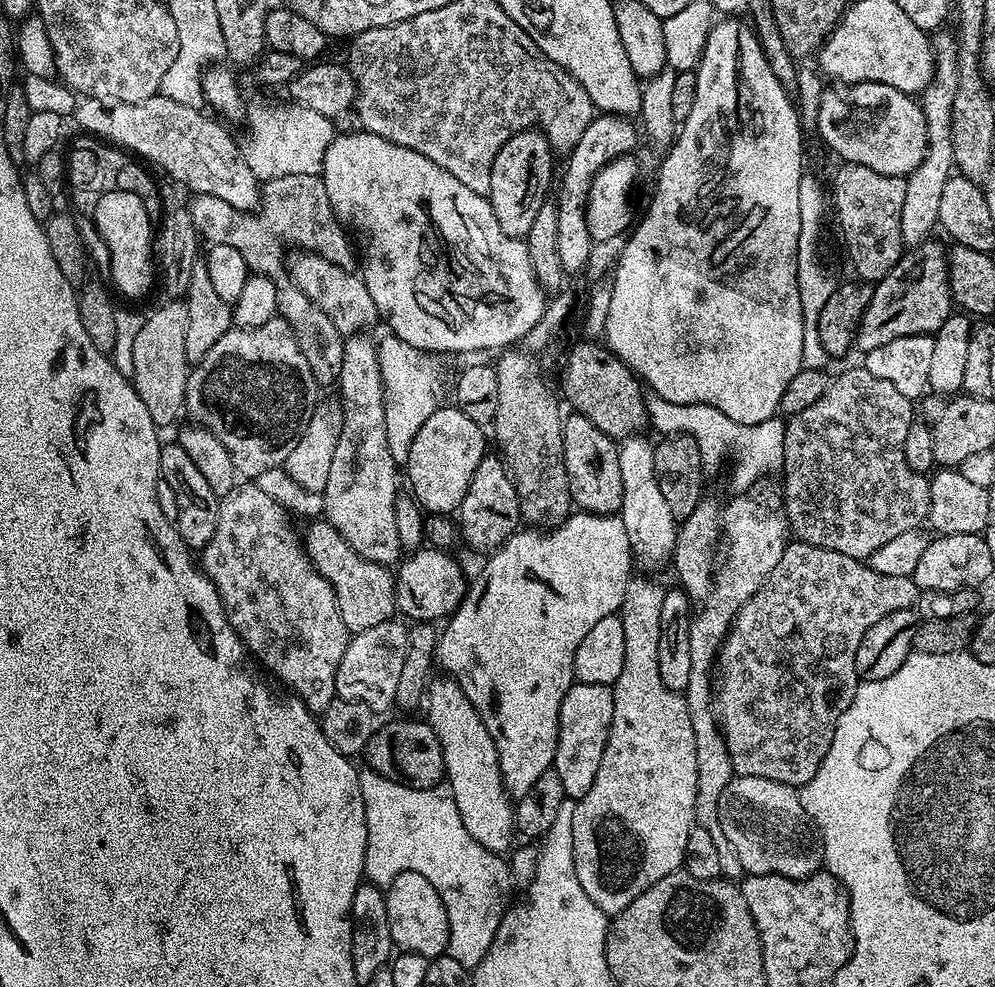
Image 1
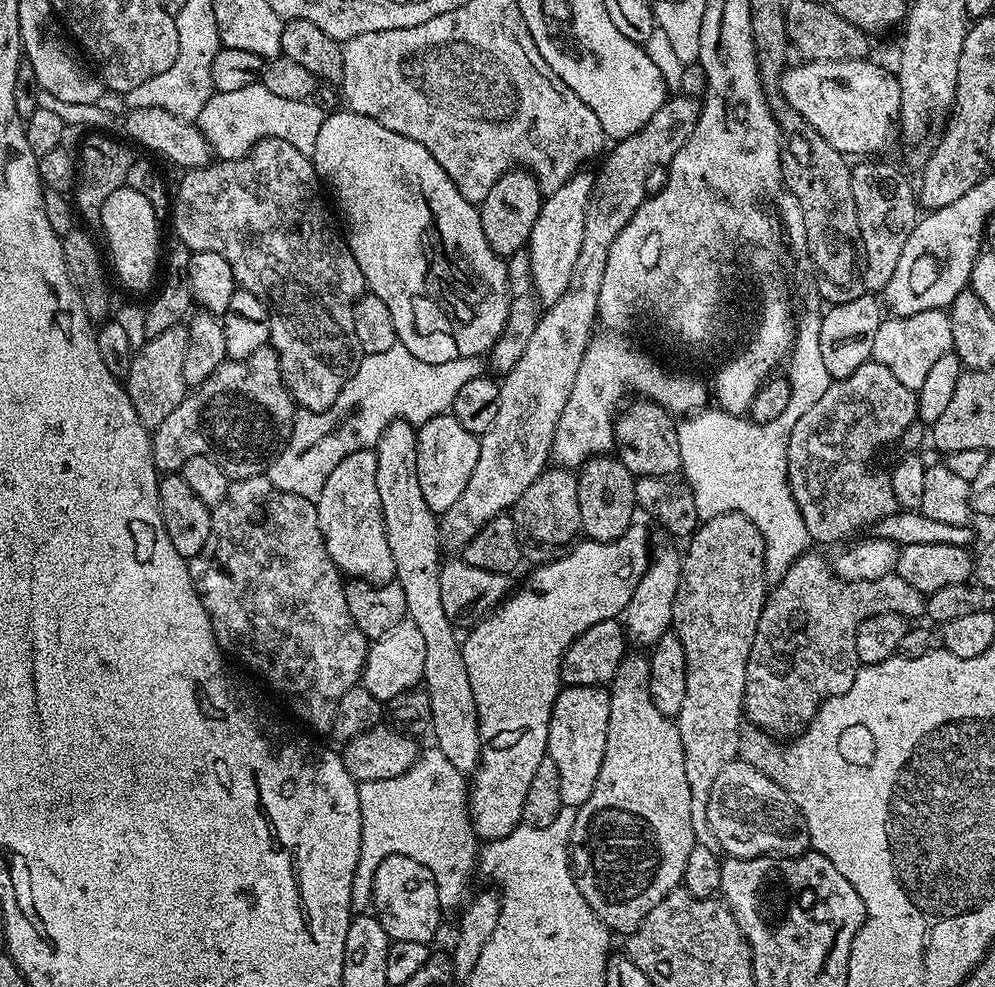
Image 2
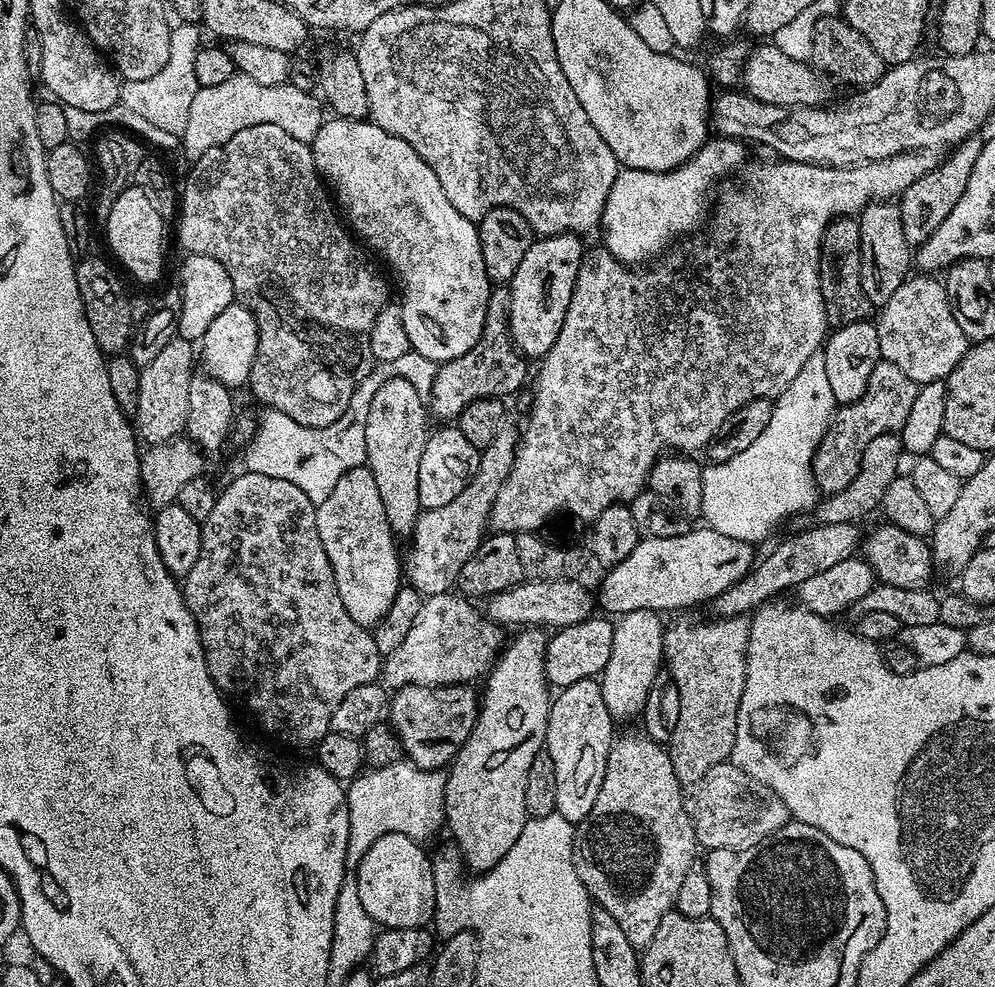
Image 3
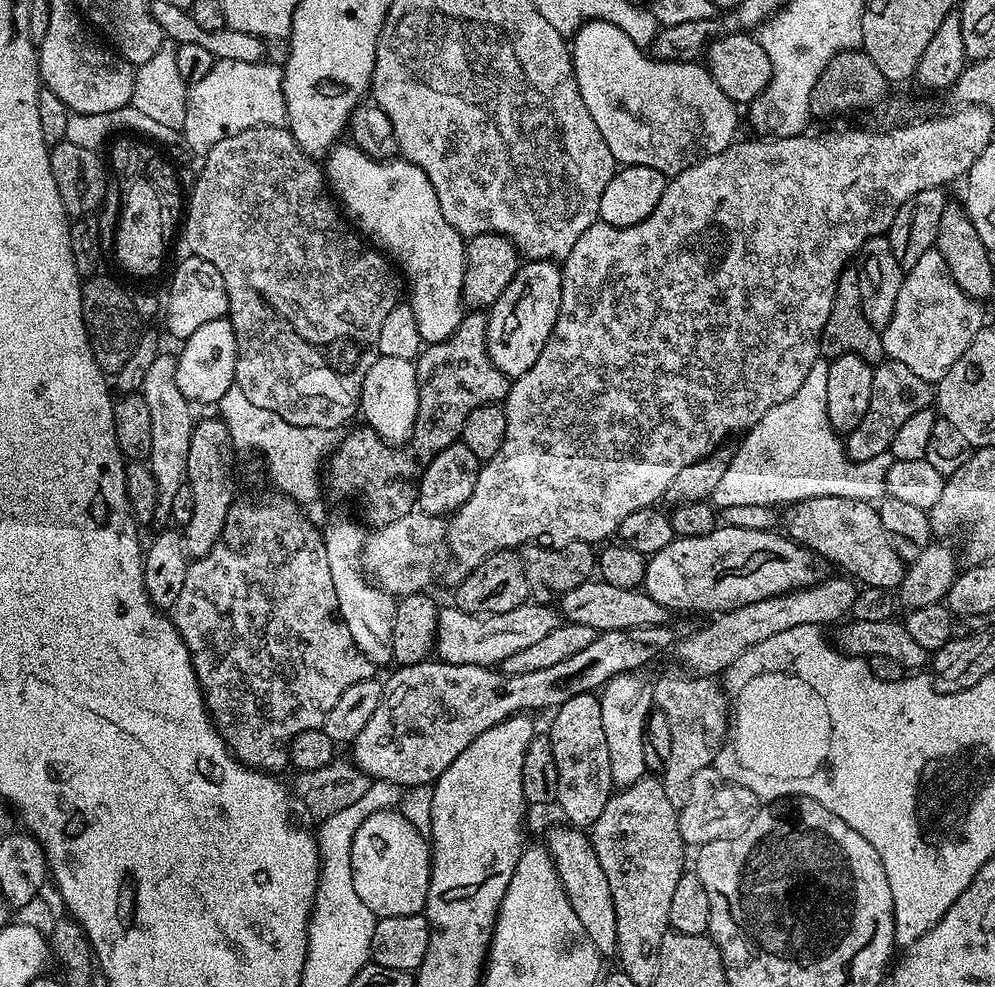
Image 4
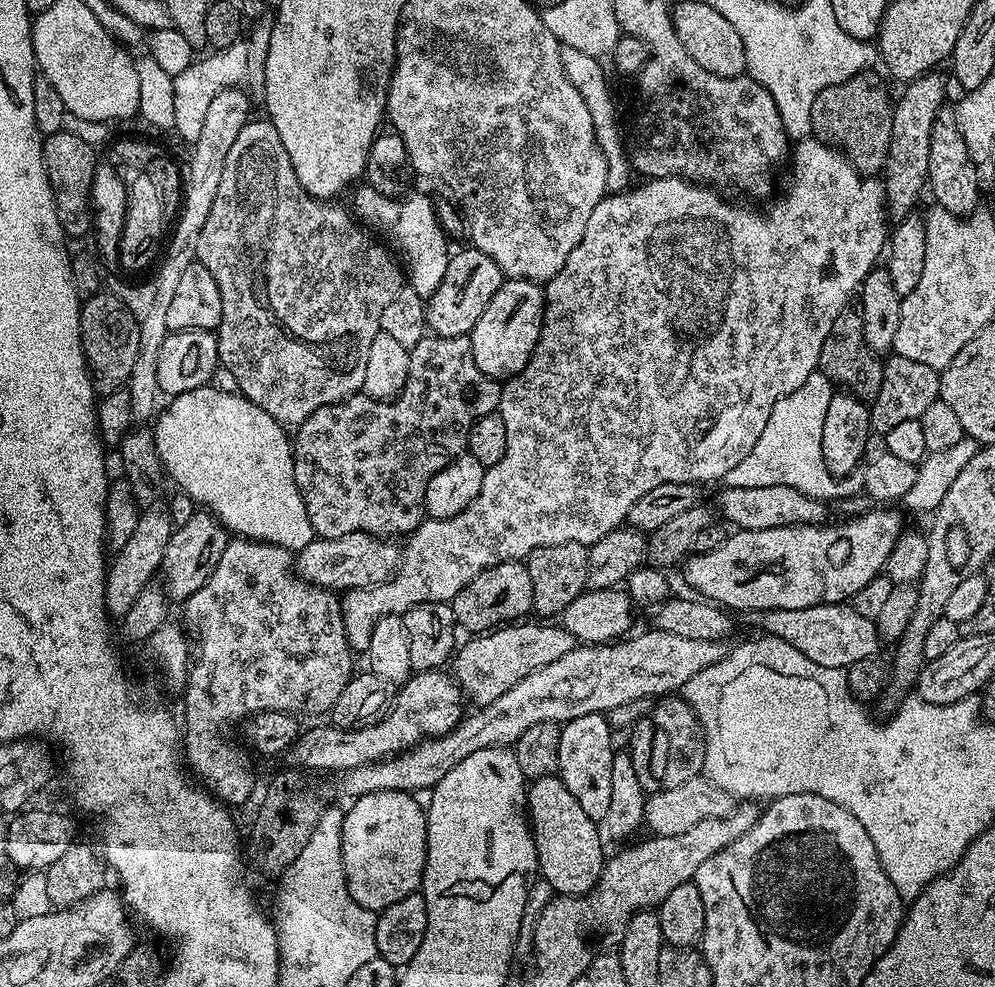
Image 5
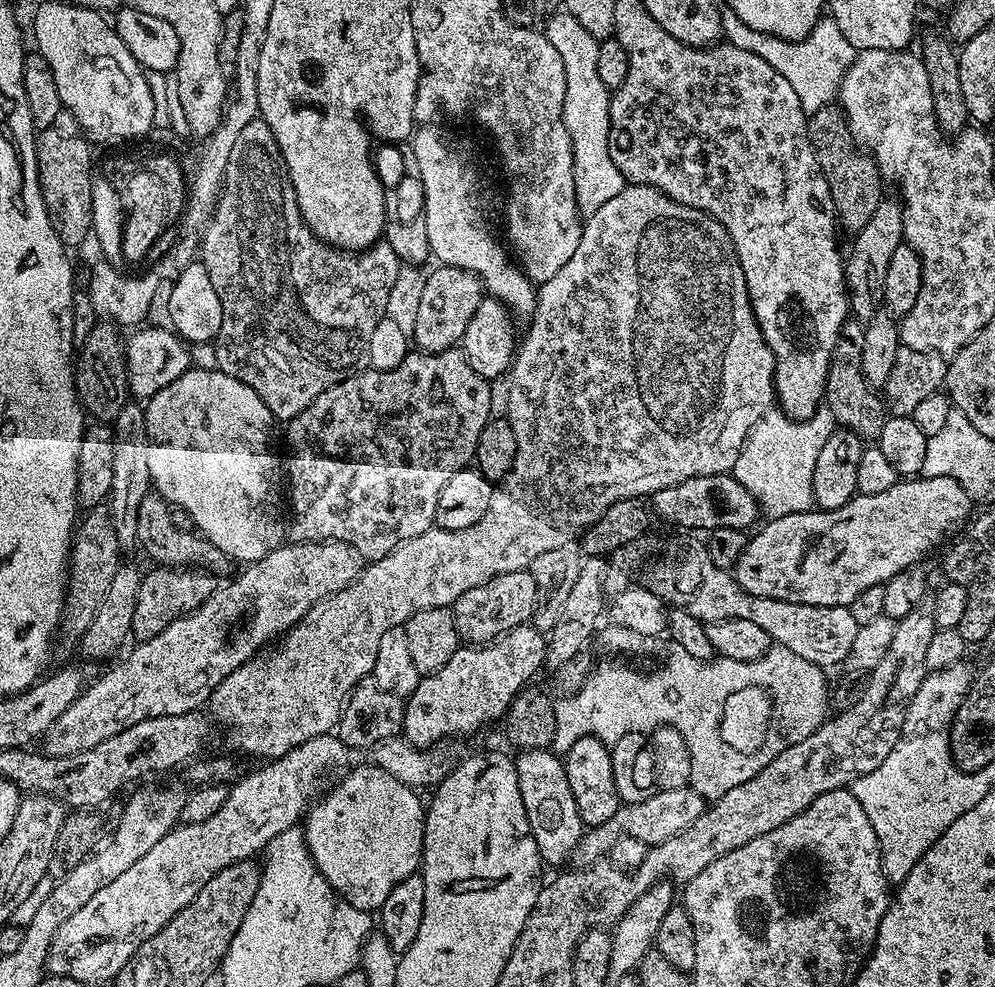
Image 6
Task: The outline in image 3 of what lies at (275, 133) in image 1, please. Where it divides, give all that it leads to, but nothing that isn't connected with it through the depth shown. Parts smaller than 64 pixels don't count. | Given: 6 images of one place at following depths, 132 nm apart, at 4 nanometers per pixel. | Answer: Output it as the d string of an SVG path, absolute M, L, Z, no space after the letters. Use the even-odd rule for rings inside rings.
M237 74L226 78L226 82L218 86L199 87L182 135L182 152L189 156L189 161L194 162L202 158L206 150L230 142L238 130L246 130L246 126L255 124L282 126L286 134L294 134L294 138L305 142L312 141L324 124L326 108L315 95L312 97L310 93L295 88L294 84L289 82L278 86L262 86L251 78Z

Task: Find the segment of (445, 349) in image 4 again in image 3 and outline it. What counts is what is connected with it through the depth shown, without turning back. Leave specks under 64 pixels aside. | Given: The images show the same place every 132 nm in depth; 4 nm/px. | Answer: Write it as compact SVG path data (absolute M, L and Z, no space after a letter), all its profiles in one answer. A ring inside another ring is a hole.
M493 287L488 305L486 306L486 322L482 326L482 334L466 354L458 354L458 358L443 361L437 367L436 377L434 378L432 393L430 395L430 412L433 417L441 416L441 421L452 422L460 417L462 410L470 406L470 402L478 402L478 398L509 398L524 384L524 379L529 379L530 368L528 372L529 361L516 349L516 344L510 334L508 325L508 315L510 314L510 294L507 287Z

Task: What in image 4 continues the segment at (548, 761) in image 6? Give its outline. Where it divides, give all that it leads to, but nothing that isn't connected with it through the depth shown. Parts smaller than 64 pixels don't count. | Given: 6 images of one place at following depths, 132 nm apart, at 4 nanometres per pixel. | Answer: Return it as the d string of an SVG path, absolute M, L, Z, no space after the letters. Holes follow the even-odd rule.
M575 826L563 827L550 829L546 841L558 878L566 890L566 898L570 898L570 906L574 906L574 914L578 914L587 943L595 946L601 957L615 957L618 918L614 914L614 898L610 898L610 882L606 882L606 873L598 862L598 854L594 854L589 833Z

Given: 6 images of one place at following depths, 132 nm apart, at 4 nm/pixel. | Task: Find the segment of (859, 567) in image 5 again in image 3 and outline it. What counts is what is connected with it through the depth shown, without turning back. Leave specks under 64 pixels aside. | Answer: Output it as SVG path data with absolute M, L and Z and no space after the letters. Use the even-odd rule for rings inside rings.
M707 526L693 527L686 534L674 538L654 538L649 536L641 538L638 546L630 550L630 558L618 562L603 574L604 585L598 592L598 604L605 613L623 614L650 608L653 612L667 613L667 608L692 608L695 604L707 605L722 590L734 586L754 566L752 560L753 545L747 544L745 540L730 538L726 534L718 534L713 528Z

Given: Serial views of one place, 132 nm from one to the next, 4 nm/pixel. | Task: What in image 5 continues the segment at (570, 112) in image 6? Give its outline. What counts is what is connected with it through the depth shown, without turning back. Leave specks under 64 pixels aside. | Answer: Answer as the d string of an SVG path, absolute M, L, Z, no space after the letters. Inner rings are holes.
M564 48L562 62L566 70L566 78L574 82L574 90L582 94L582 102L586 102L586 110L590 110L590 122L594 122L594 138L602 150L602 158L606 158L606 186L608 192L615 194L629 187L628 179L634 176L626 144L620 141L620 124L616 121L616 104L612 101L612 92L608 89L608 80L604 77L604 68L597 57L584 54L582 50Z

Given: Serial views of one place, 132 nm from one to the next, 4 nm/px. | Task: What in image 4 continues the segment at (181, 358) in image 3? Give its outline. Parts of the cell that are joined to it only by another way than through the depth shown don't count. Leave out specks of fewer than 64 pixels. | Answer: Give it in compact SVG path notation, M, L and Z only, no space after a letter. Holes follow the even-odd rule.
M157 354L150 370L146 370L146 382L142 395L146 398L146 406L150 406L150 423L152 424L152 444L150 454L146 458L148 469L154 474L154 482L158 486L158 502L156 503L155 523L160 526L169 523L172 511L170 502L174 502L174 494L186 486L186 458L190 458L190 438L192 437L193 405L178 390L178 366L176 356Z

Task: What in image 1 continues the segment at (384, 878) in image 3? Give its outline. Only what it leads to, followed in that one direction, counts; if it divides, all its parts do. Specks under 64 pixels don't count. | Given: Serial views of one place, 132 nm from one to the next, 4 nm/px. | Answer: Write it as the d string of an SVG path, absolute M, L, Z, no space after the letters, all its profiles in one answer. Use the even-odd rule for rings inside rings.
M399 872L384 893L386 918L390 922L390 938L399 951L422 954L430 962L448 951L450 922L448 911L438 890L422 874Z

